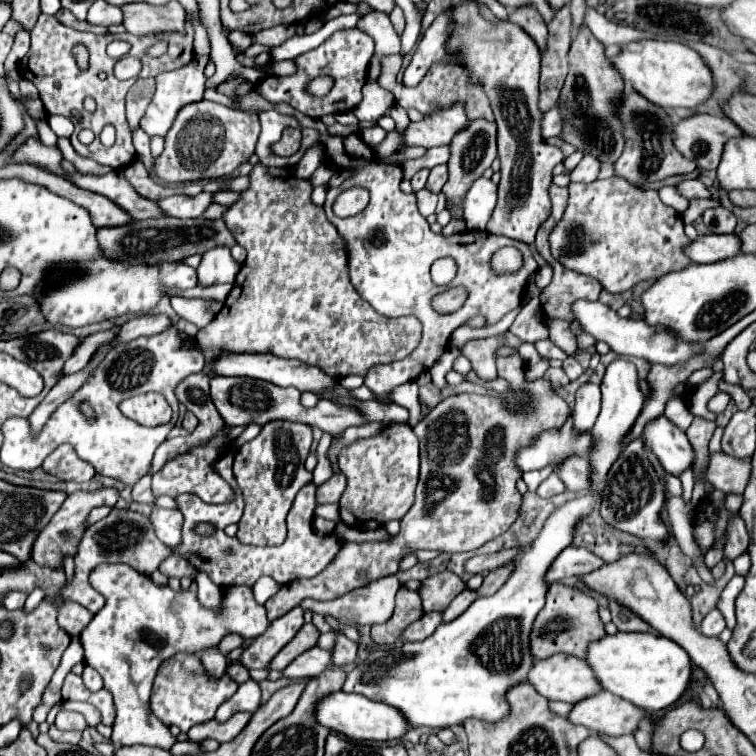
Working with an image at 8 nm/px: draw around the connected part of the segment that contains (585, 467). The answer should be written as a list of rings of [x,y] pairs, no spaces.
[[[569,456],[555,470],[571,492],[585,492],[589,488],[589,462],[585,456]]]

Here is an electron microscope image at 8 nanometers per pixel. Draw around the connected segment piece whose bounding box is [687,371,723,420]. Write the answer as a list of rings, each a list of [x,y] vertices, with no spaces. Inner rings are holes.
[[[723,371],[714,373],[705,384],[699,384],[691,390],[689,398],[687,398],[687,404],[689,404],[689,410],[703,418],[703,420],[715,420],[715,414],[707,410],[707,402],[713,394],[717,394],[717,382],[721,380]]]

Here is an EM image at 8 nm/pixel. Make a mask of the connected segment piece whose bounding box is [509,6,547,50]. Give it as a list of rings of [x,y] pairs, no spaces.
[[[523,6],[521,10],[513,10],[509,14],[509,20],[515,22],[517,26],[521,26],[535,42],[537,46],[543,50],[547,44],[547,26],[545,20],[541,18],[541,14],[537,14],[537,10],[533,10],[533,6]]]

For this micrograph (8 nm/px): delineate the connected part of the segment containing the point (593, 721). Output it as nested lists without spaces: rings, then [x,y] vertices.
[[[605,690],[573,704],[571,712],[567,714],[569,722],[607,736],[631,734],[643,718],[647,718],[645,710],[631,706],[627,700]]]

